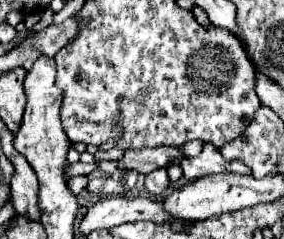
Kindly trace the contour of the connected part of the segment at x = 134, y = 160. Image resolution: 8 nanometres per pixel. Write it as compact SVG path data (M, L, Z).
M139 148L137 152L125 152L125 156L119 160L119 168L137 170L139 174L149 174L157 168L165 168L171 160L185 158L179 148Z

